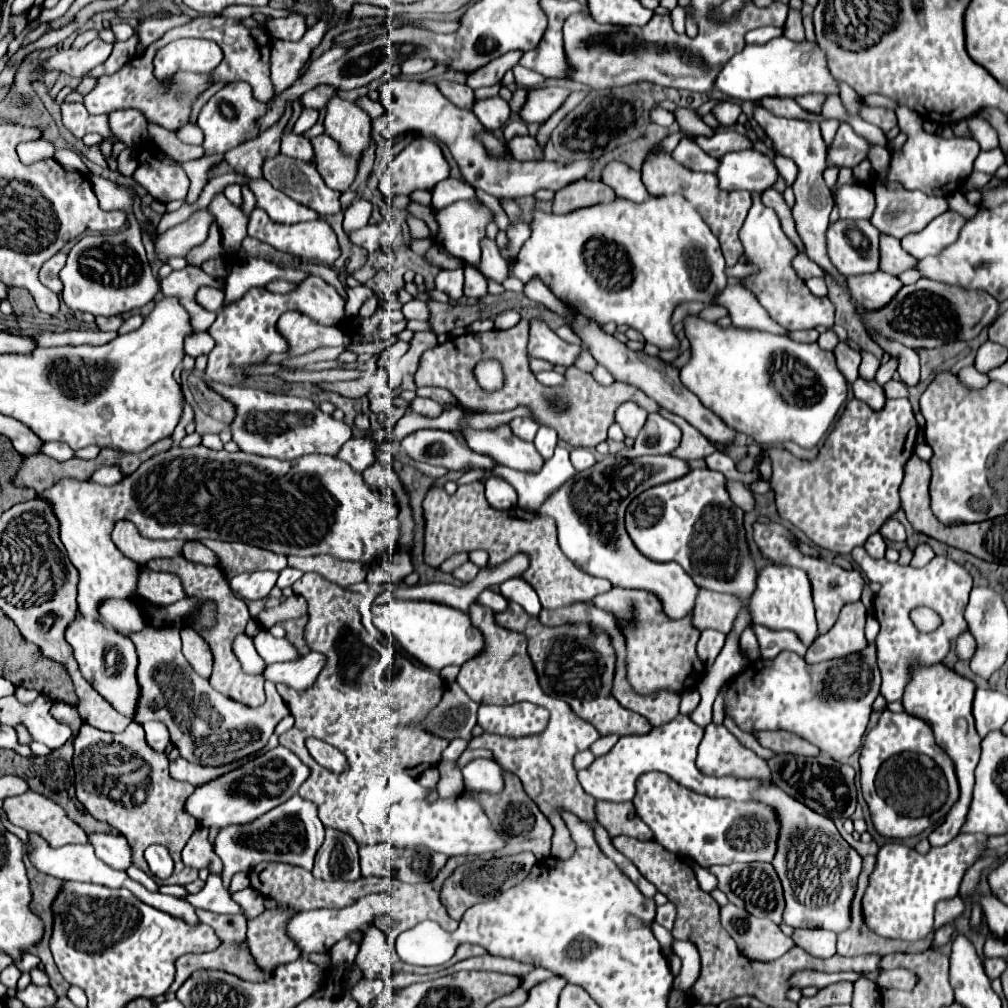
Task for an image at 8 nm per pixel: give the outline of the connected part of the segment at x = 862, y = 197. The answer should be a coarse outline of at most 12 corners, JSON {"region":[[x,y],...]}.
{"region":[[839,168],[823,180],[837,198],[839,216],[869,220],[875,206],[867,186],[837,186]]}

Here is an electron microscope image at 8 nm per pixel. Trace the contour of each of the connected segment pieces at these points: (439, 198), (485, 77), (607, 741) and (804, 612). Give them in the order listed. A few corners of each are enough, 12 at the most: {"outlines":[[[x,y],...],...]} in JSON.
{"outlines":[[[447,178],[433,188],[441,210],[457,200],[477,200],[467,182]],[[513,50],[467,76],[467,86],[481,88],[501,82],[503,74],[519,62]],[[617,734],[601,736],[589,750],[603,756],[613,748]],[[767,564],[749,600],[753,624],[809,646],[817,622],[807,574]]]}

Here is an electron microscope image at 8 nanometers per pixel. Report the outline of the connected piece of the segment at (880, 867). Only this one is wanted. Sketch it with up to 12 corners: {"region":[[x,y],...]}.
{"region":[[985,834],[885,844],[863,896],[883,938],[925,938]]}

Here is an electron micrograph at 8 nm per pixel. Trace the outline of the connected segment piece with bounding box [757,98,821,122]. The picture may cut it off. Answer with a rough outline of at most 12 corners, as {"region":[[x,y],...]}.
{"region":[[761,98],[757,104],[777,116],[821,122],[793,98]]}

